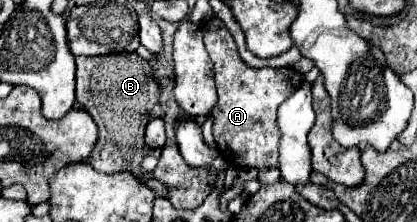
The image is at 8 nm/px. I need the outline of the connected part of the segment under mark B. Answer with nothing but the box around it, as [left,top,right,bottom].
[75,53,167,197]

